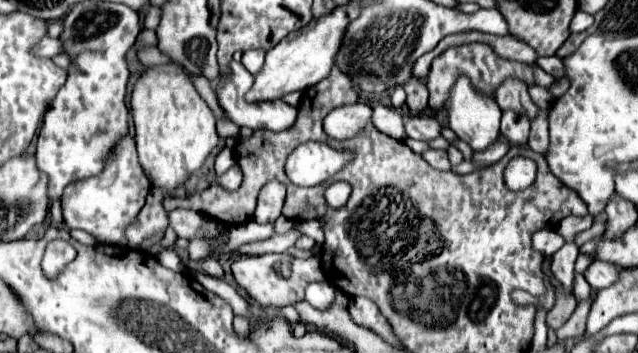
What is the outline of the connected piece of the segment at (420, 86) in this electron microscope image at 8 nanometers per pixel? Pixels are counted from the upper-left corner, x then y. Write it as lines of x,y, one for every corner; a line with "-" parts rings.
410,78
404,84
406,90
406,104
410,108
412,116
418,116
418,112
424,112
428,106
428,90
426,90
426,80

